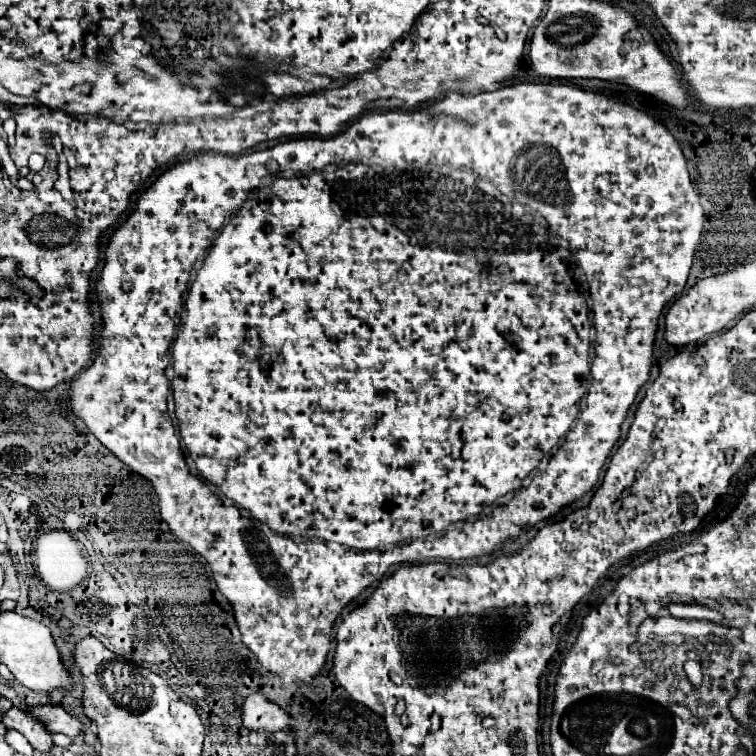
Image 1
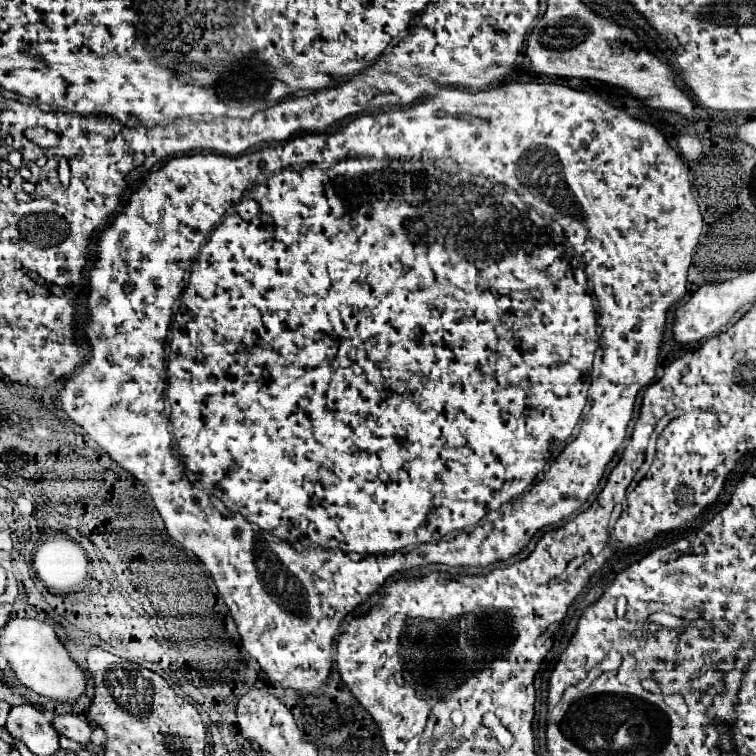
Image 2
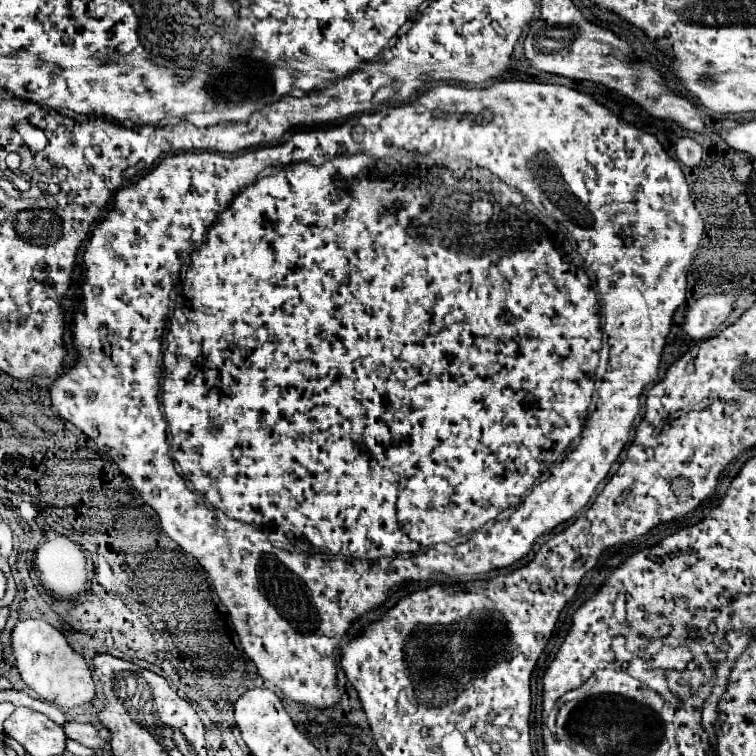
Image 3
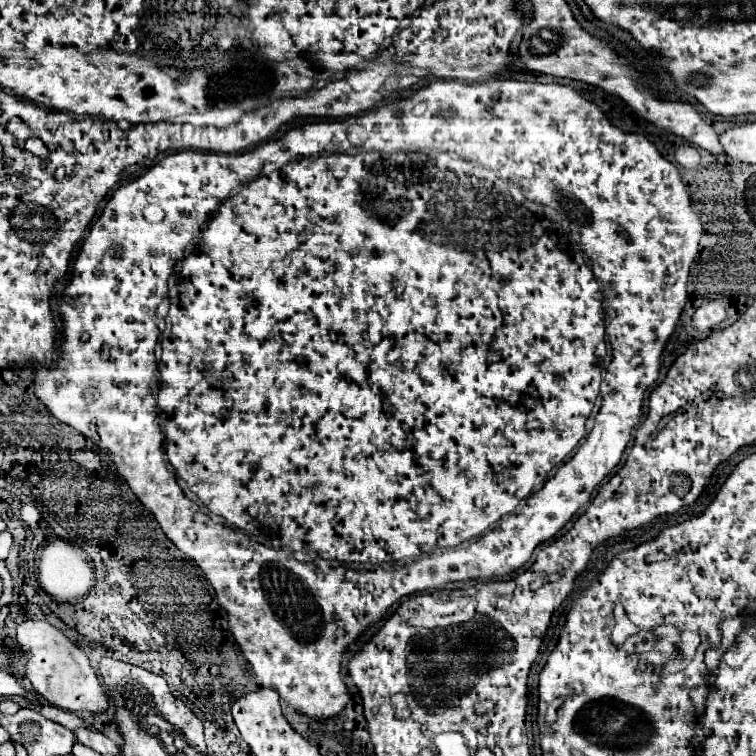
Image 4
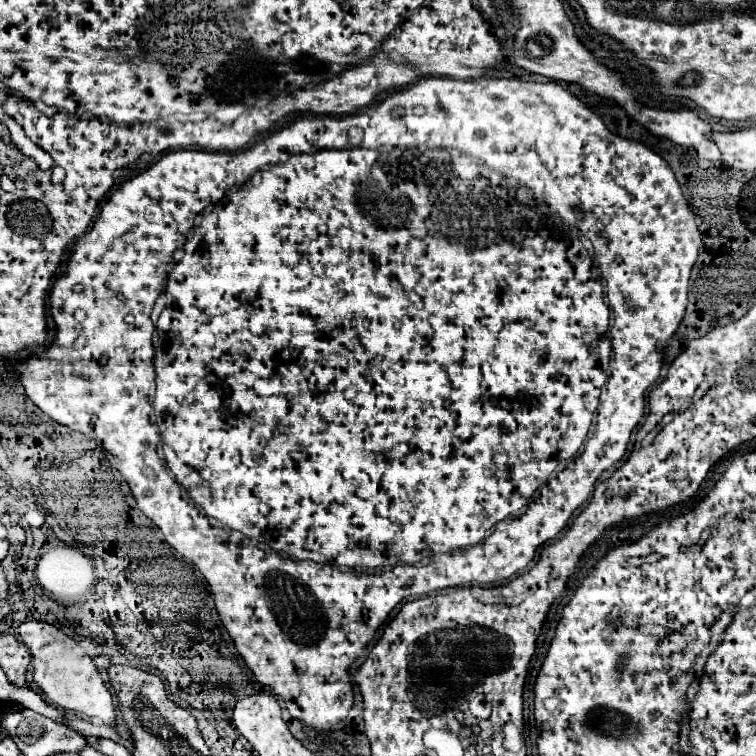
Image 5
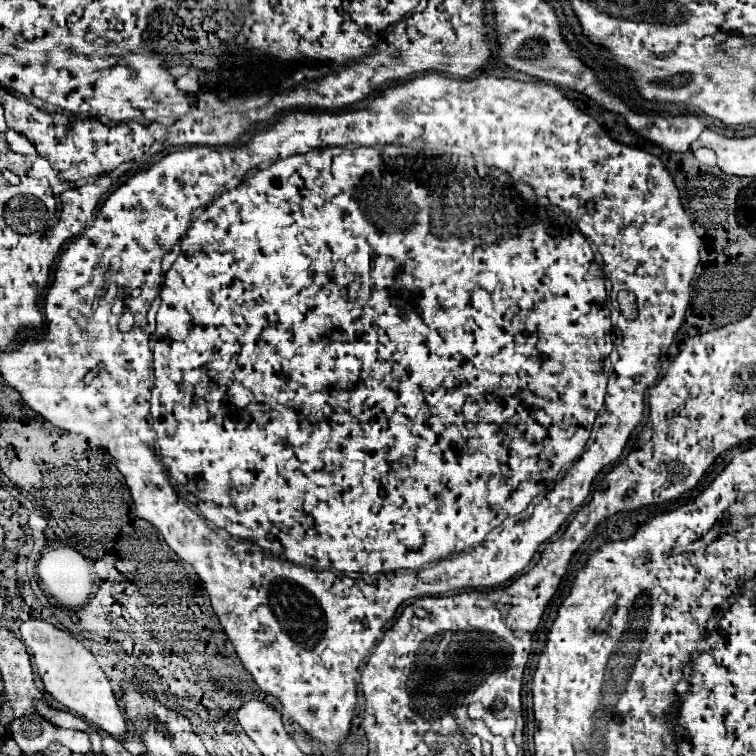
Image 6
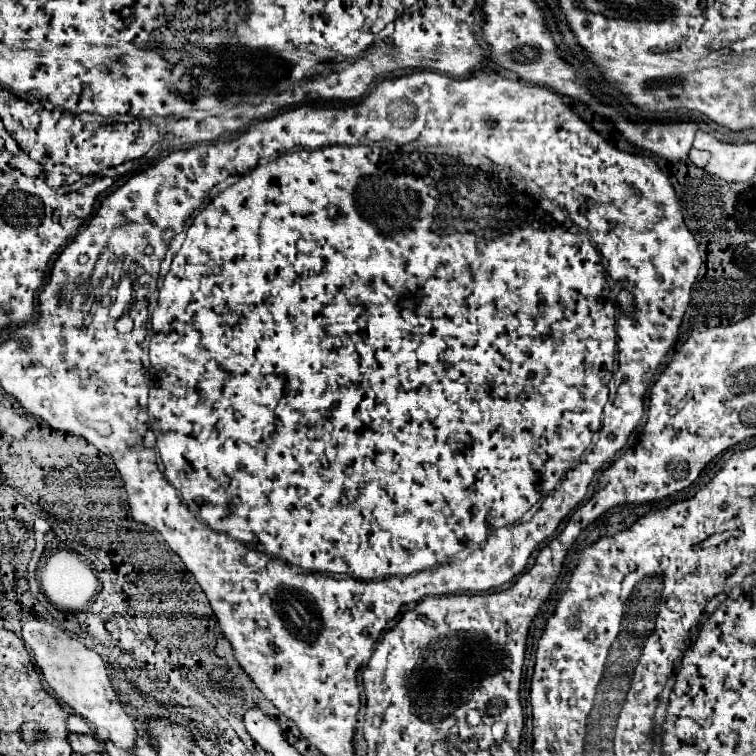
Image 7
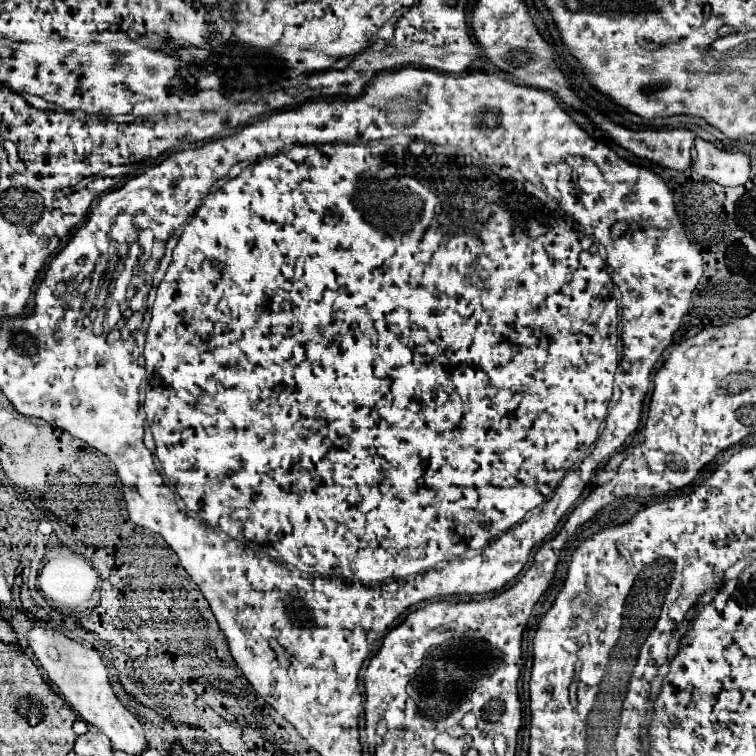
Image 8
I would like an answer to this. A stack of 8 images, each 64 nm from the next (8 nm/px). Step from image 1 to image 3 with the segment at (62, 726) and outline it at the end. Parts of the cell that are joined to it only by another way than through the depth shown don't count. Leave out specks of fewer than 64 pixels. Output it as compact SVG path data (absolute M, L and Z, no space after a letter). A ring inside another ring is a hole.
M68 722L64 724L66 734L70 736L70 740L76 740L92 750L104 750L106 742L98 736L98 730L92 724L80 724L80 722Z

